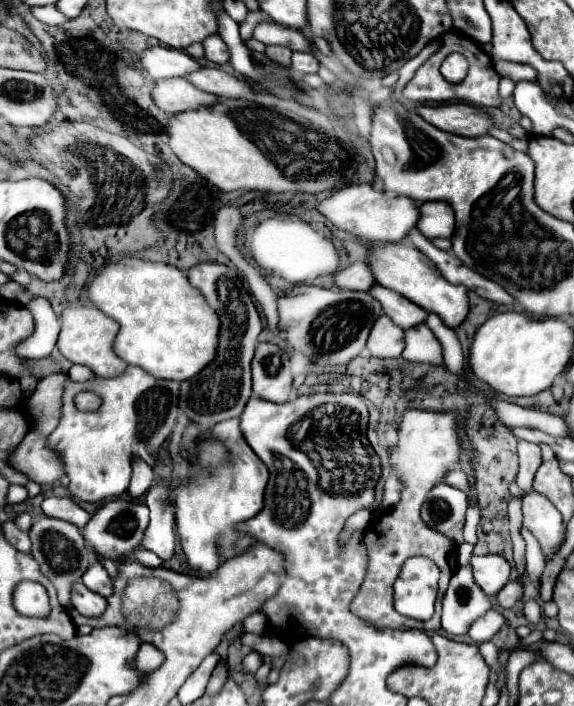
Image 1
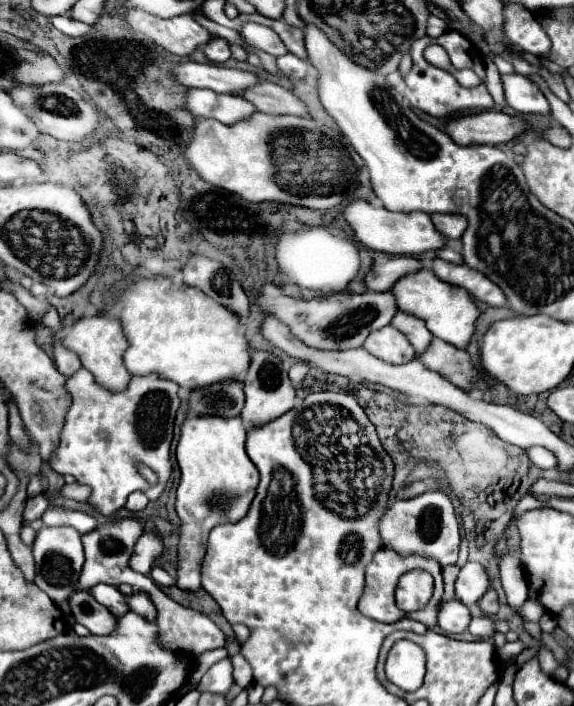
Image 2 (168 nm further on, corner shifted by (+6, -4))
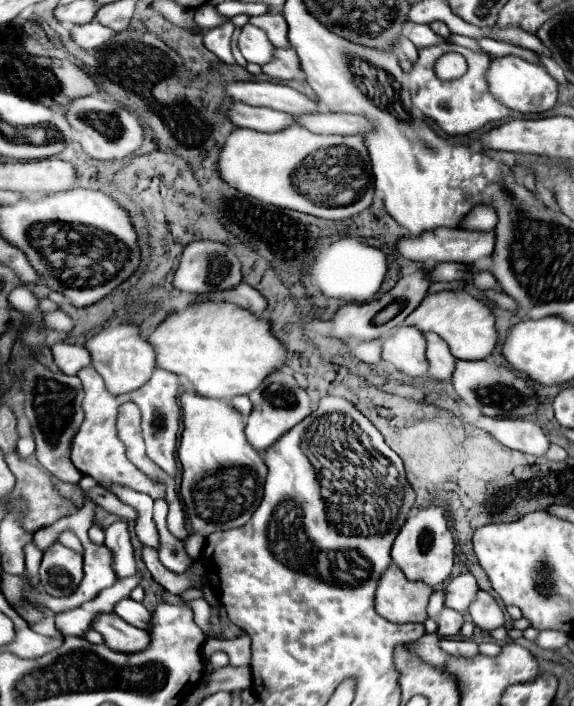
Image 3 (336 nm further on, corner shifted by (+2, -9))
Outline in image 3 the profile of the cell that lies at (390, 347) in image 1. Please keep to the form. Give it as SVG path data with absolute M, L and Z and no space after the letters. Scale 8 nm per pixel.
M400 326L396 334L382 342L382 360L394 364L400 372L420 378L428 372L424 356L424 336L416 328Z

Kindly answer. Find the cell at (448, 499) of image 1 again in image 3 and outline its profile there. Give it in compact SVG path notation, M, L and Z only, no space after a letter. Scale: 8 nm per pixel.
M442 506L414 508L392 544L392 560L402 568L408 580L422 580L428 586L440 586L452 574L456 560L454 550L456 542L452 530L448 528L446 510Z

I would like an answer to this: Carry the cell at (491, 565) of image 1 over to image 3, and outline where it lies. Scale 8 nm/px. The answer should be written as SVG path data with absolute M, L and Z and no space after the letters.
M470 572L458 574L446 582L446 606L448 608L454 606L454 610L458 610L458 612L466 612L464 608L456 608L456 606L472 604L478 590L480 590L480 586Z

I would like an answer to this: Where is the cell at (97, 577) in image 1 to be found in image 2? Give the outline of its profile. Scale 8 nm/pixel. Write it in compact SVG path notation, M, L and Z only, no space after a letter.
M96 585L96 587L90 589L90 593L98 599L98 603L108 607L116 617L128 613L126 597L122 593L118 593L116 587L112 587L112 585Z

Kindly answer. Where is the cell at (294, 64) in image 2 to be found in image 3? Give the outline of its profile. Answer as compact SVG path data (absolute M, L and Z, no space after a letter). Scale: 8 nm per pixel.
M276 50L276 56L272 62L262 66L262 72L274 80L280 82L290 82L290 80L300 80L302 78L302 68L300 68L300 60L296 56L294 50Z

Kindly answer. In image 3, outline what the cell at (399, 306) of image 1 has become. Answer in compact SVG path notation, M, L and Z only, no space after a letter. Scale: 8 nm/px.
M424 332L424 338L426 338L426 358L428 358L428 366L430 366L428 376L432 376L436 380L448 380L456 358L450 354L448 344L438 334Z

